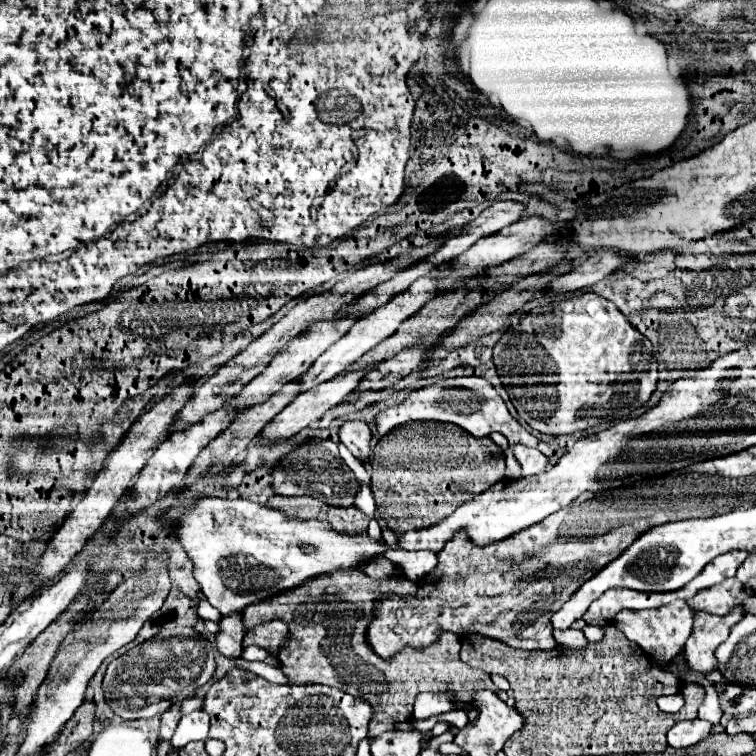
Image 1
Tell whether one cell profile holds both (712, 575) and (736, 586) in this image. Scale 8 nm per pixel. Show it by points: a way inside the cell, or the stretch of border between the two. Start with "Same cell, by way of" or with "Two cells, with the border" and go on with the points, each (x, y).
Two cells, with the border (687, 600), (692, 599), (692, 597), (695, 597), (700, 591), (708, 587), (713, 587), (726, 579), (736, 576)

